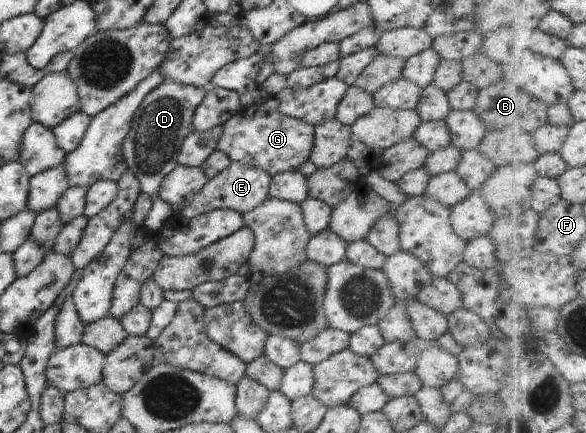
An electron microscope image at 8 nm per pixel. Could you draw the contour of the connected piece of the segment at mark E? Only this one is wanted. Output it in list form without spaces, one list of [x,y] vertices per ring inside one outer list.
[[[231,162],[218,176],[213,176],[204,184],[204,188],[194,196],[190,206],[181,210],[186,217],[201,215],[216,209],[230,209],[240,214],[250,212],[253,208],[260,206],[268,197],[270,190],[271,174],[264,172],[261,168],[252,168],[245,162]]]

